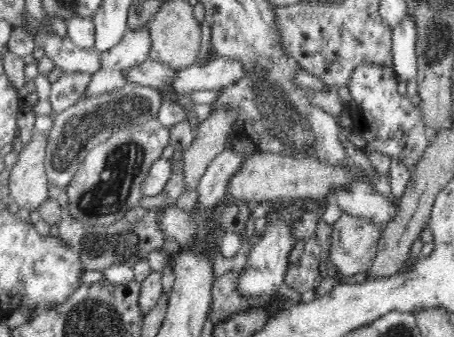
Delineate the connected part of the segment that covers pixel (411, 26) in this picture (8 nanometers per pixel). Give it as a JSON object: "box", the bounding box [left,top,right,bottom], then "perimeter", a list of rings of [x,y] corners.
{"box":[392,16,418,82],"perimeter":[[[405,16],[392,28],[392,68],[396,78],[407,82],[416,78],[418,62],[415,54],[416,22]]]}

